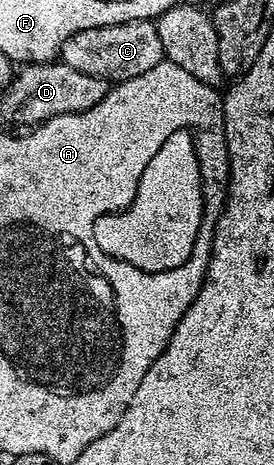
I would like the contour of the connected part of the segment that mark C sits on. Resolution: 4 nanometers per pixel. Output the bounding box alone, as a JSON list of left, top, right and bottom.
[60,20,165,84]

